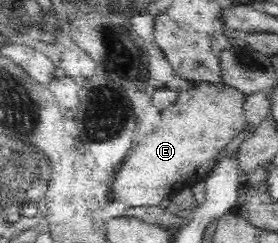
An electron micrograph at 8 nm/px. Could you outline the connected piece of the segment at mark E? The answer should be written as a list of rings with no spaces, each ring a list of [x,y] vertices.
[[[194,82],[192,89],[178,91],[178,98],[170,108],[161,110],[162,126],[152,134],[137,140],[135,148],[121,163],[112,183],[113,200],[126,202],[129,206],[156,206],[182,188],[191,188],[202,182],[214,168],[216,156],[228,146],[228,142],[245,128],[244,116],[246,94],[225,85],[211,86],[208,82]]]

